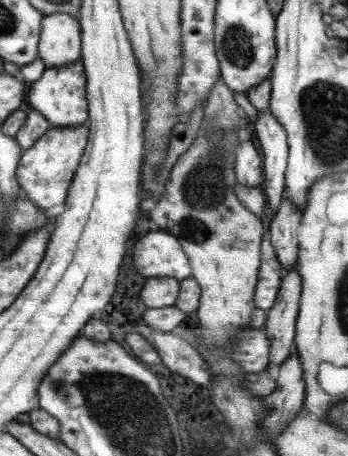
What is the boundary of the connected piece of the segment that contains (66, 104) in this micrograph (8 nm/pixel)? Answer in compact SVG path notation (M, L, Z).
M83 60L63 67L46 67L41 79L29 90L29 105L39 111L53 128L81 126L88 121L87 72Z

